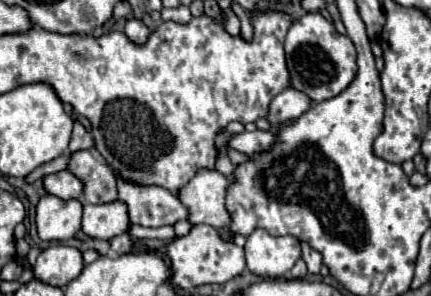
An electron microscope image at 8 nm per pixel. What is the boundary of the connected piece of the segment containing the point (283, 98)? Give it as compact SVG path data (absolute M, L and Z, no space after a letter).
M286 88L270 102L270 110L268 110L266 120L270 124L294 122L308 108L310 108L310 98L304 92L298 92L294 88Z

